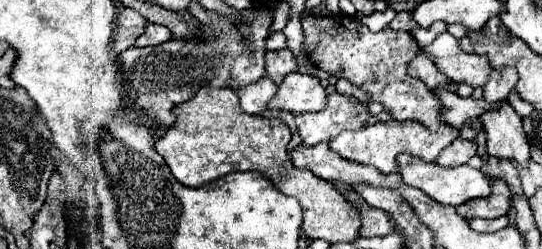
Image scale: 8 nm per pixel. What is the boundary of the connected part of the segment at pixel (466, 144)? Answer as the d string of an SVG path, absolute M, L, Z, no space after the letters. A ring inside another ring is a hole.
M455 139L449 147L443 149L443 153L437 159L437 165L441 165L441 167L459 167L459 165L465 165L475 153L477 153L477 143L475 141Z

